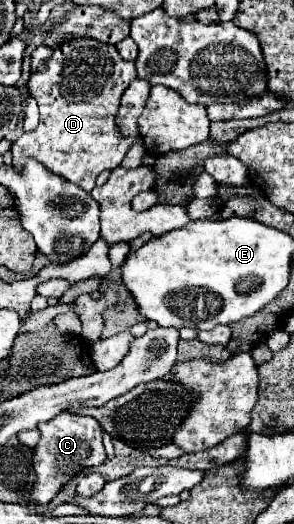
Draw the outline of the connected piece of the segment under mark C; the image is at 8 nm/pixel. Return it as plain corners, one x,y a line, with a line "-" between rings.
60,413
46,425
38,425
42,433
42,441
34,449
32,465
36,469
36,485
30,495
34,503
46,505
52,501
52,497
58,493
58,489
68,483
76,473
80,473
86,467
102,465
106,461
106,451
102,445
102,427
94,417
74,415
74,413

